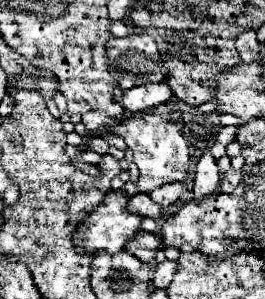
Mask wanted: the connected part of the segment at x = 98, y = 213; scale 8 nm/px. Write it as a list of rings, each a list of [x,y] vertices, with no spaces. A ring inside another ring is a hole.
[[[109,191],[105,195],[105,199],[101,201],[101,205],[85,219],[79,223],[77,233],[75,233],[75,245],[79,251],[97,251],[97,249],[105,249],[107,253],[115,253],[123,249],[123,243],[127,243],[127,239],[135,237],[135,231],[139,231],[143,217],[137,213],[131,213],[127,209],[129,203],[129,195],[125,191]]]

